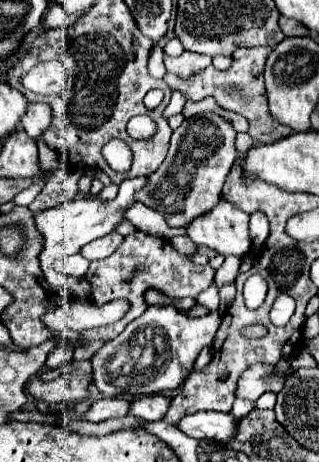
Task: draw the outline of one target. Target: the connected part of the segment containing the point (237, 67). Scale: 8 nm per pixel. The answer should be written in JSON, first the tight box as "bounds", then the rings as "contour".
{"bounds":[164,47,292,145],"contour":[[[254,47],[254,49],[238,49],[234,51],[232,59],[232,67],[228,71],[218,71],[214,69],[214,65],[206,67],[204,71],[198,71],[190,77],[176,77],[172,73],[166,73],[164,75],[164,81],[180,91],[186,99],[190,101],[200,101],[204,97],[214,97],[216,103],[222,107],[222,109],[228,109],[228,111],[234,111],[234,113],[240,113],[248,119],[250,123],[250,131],[248,135],[254,139],[256,145],[260,143],[274,143],[278,139],[284,139],[292,133],[292,129],[284,129],[284,125],[280,121],[276,121],[270,111],[268,111],[268,99],[266,99],[266,87],[264,87],[264,65],[266,65],[266,57],[270,55],[270,47]]]}

